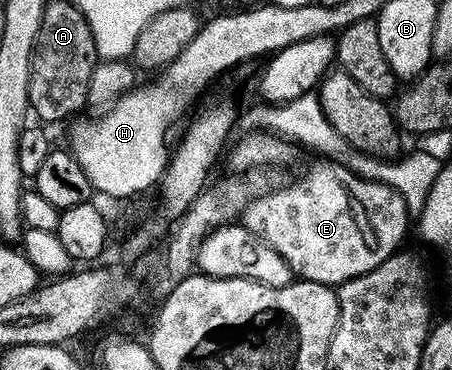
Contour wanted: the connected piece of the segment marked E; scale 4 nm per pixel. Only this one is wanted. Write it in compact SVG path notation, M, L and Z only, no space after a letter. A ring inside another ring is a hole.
M343 163L318 166L308 171L299 182L283 190L278 189L271 189L269 193L255 198L242 211L240 225L268 243L301 281L337 287L378 267L403 245L402 240L408 230L408 208L404 194L382 182L359 177Z

